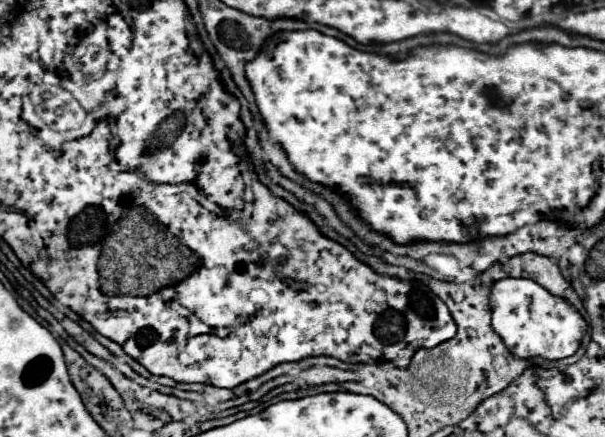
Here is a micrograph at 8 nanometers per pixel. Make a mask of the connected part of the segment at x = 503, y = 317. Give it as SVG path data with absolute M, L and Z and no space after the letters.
M505 278L491 286L491 328L499 334L513 358L561 360L573 356L585 334L585 320L567 300L551 296L543 286L527 278Z

